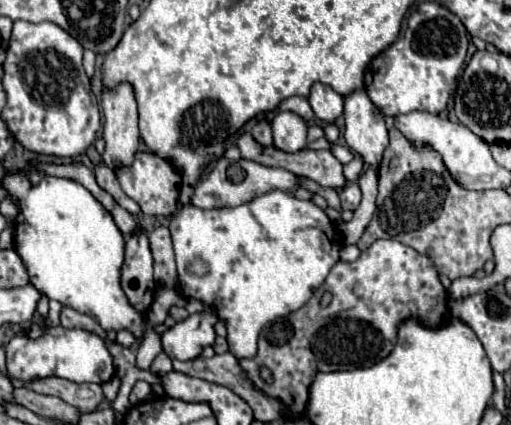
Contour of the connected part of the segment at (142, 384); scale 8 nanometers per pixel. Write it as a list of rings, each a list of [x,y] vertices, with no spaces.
[[[139,380],[139,382],[133,386],[133,390],[131,390],[129,402],[135,406],[135,404],[139,404],[139,402],[145,402],[145,400],[149,400],[151,396],[153,396],[151,384],[149,384],[149,382],[145,382],[145,380]]]

